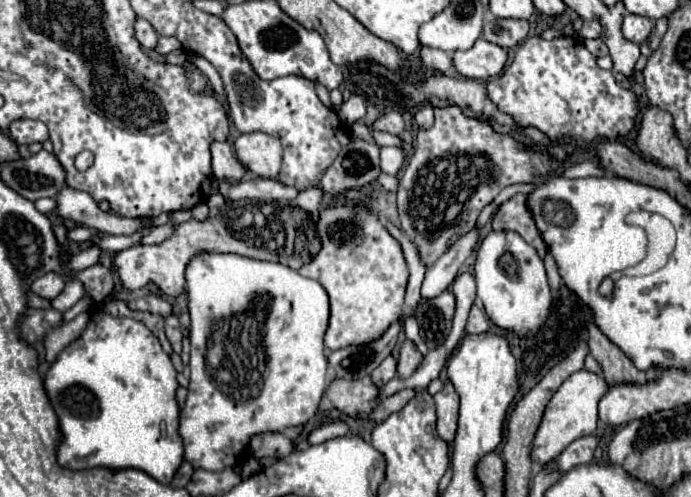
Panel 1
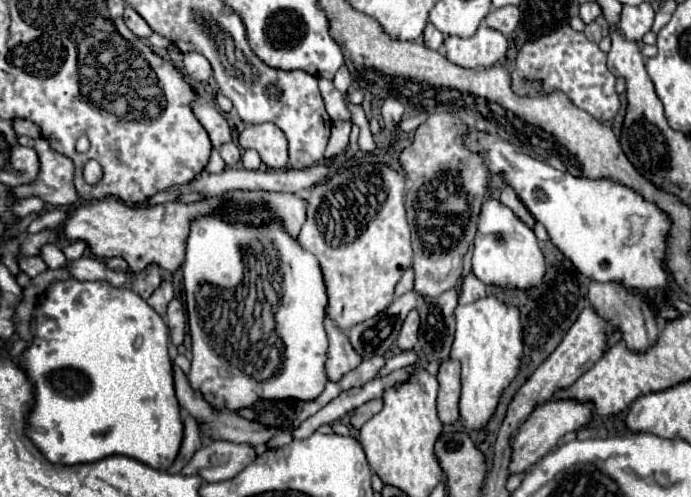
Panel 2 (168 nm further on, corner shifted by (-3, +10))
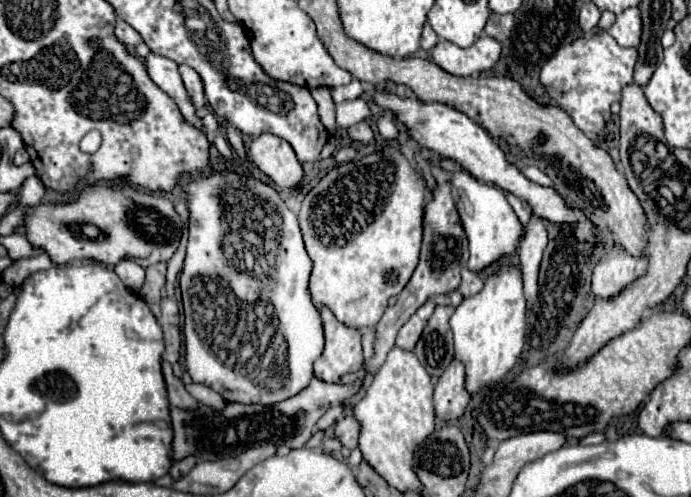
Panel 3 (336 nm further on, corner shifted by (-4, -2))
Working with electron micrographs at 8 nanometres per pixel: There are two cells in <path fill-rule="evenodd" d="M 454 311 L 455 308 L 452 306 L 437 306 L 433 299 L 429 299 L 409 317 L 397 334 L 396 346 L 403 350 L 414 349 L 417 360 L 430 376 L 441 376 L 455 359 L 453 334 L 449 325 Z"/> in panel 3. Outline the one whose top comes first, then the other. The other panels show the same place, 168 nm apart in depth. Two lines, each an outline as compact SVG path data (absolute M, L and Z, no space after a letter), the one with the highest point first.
M429 299L409 317L409 320L401 326L397 334L396 346L398 348L403 348L403 350L415 349L415 345L417 345L417 341L436 306L437 304L433 299Z
M436 306L415 345L415 356L430 376L441 376L454 357L454 341L450 318L452 306Z

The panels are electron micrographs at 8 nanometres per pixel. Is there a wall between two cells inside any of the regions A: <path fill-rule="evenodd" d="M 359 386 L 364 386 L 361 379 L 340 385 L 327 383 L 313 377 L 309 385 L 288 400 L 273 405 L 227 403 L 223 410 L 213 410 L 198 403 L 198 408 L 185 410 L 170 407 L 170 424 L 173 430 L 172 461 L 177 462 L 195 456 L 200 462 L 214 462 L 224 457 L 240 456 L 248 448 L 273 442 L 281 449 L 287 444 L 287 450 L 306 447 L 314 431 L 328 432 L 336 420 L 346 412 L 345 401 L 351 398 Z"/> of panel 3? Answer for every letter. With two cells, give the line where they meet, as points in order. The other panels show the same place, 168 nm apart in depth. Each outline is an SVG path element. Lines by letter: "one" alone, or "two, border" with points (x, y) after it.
A: two, border (343, 404), (331, 406), (316, 421), (313, 427), (315, 430)

